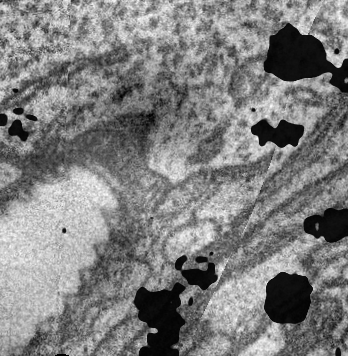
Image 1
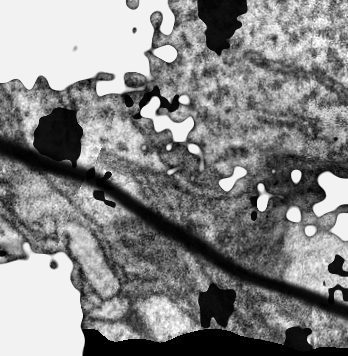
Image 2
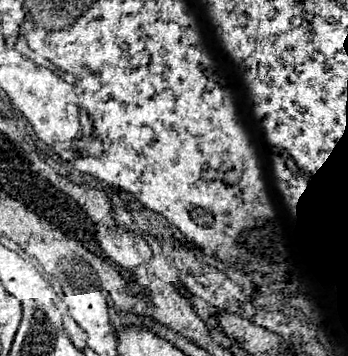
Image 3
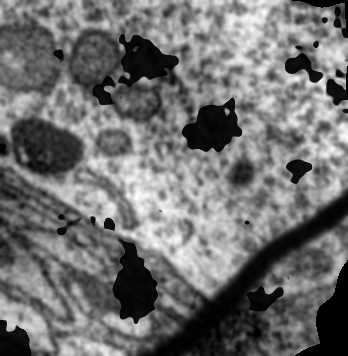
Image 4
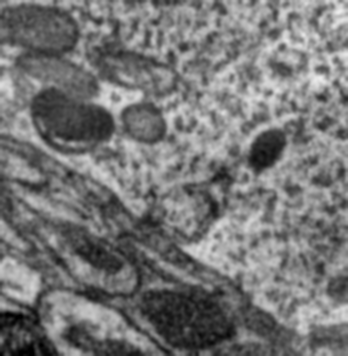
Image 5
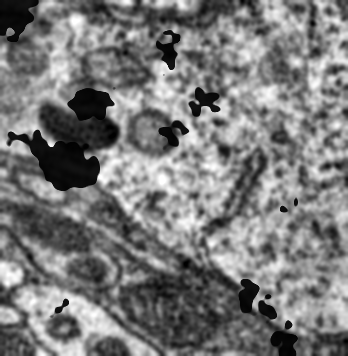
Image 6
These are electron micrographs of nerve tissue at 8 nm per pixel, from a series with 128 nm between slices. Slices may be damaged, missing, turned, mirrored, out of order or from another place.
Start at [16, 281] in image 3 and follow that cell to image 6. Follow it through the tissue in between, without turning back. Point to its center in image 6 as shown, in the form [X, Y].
[11, 275]

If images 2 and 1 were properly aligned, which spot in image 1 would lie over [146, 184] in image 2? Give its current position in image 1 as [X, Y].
[221, 188]

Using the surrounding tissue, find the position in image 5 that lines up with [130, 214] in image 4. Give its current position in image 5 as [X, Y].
[145, 185]

